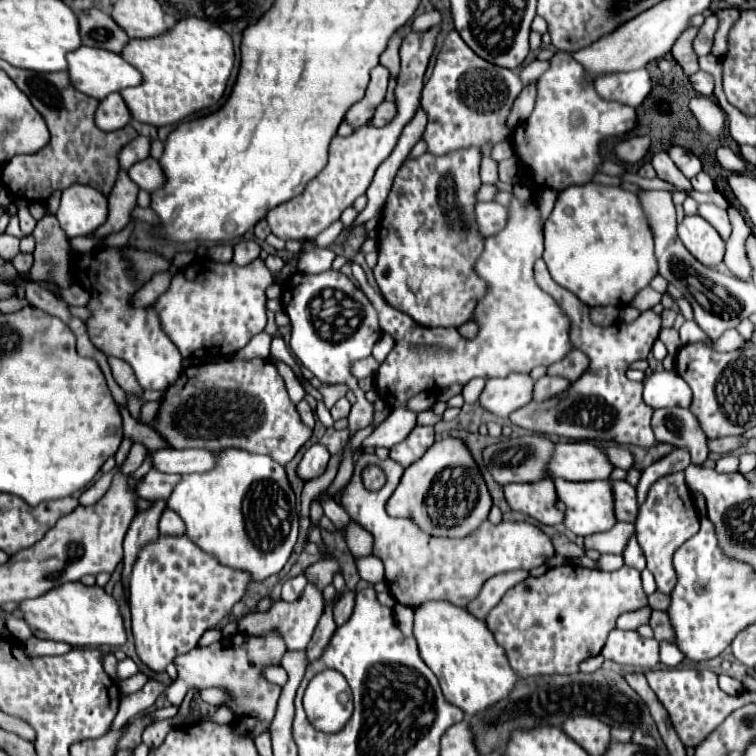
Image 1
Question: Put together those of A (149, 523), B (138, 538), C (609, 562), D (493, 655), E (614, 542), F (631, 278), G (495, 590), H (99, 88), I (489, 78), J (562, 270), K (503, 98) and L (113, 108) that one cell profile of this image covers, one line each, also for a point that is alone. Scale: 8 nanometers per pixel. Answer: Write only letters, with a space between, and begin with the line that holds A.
A B
C
D
E
F J
G
H
I K
L

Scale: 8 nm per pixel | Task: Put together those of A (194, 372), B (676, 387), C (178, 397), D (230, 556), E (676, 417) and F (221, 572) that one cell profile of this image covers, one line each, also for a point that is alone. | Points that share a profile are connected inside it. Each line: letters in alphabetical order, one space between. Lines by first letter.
A C
B
D
E
F

